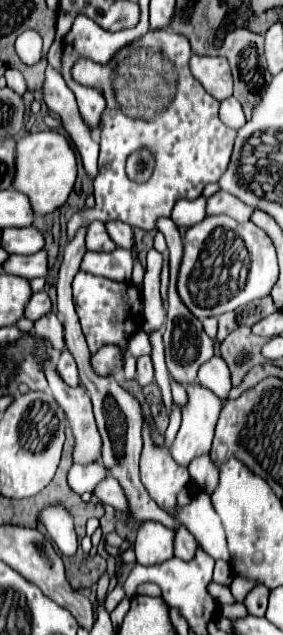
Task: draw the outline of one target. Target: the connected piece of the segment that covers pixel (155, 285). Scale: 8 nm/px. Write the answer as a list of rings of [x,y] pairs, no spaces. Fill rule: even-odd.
[[[151,249],[147,255],[147,271],[143,281],[143,323],[141,329],[145,333],[155,333],[161,329],[167,309],[159,293],[159,273],[161,273],[163,257],[159,251]]]

